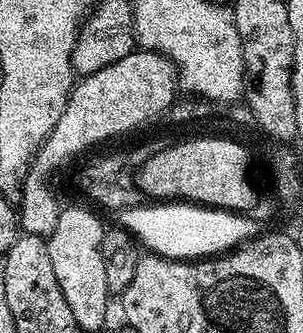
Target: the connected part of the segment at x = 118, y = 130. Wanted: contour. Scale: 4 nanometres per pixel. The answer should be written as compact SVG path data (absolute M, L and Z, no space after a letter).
M134 51L123 59L84 76L67 96L61 119L57 119L53 131L44 139L43 146L39 148L27 171L27 178L17 197L20 230L44 239L50 237L51 232L57 228L61 208L61 202L51 190L55 172L62 165L69 164L78 153L83 153L110 137L131 133L134 129L141 128L146 121L161 116L174 103L178 85L179 70L175 68L175 64L165 54L154 51Z

